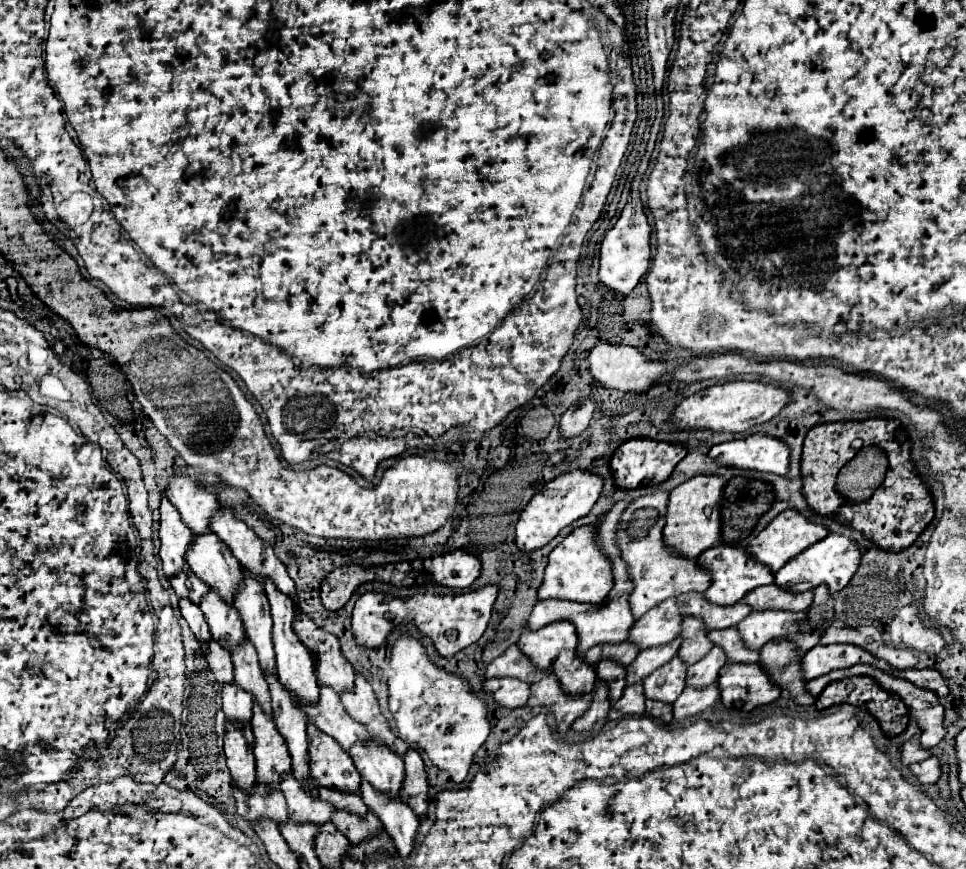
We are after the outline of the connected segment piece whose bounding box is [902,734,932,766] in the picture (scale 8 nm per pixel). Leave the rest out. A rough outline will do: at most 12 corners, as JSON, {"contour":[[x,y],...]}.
{"contour":[[916,734],[914,742],[904,742],[902,762],[906,766],[922,762],[932,756],[930,750],[920,746]]}

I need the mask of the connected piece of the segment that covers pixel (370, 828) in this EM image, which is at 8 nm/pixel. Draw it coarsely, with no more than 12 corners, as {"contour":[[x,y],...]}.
{"contour":[[334,810],[332,822],[350,840],[382,832],[372,812],[356,816]]}

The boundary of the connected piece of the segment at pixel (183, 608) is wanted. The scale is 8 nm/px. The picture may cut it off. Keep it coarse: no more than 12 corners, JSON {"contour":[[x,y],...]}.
{"contour":[[180,598],[180,614],[198,636],[208,642],[210,628],[198,604]]}

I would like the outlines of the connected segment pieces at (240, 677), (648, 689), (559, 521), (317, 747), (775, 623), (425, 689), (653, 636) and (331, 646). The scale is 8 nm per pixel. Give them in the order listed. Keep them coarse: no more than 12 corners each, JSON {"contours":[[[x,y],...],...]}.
{"contours":[[[248,638],[232,648],[234,682],[270,712],[270,690]],[[680,656],[644,680],[644,694],[672,704],[686,686]],[[570,470],[544,488],[516,522],[532,552],[586,516],[602,476]],[[308,722],[314,782],[360,794],[360,774],[332,736]],[[808,610],[752,612],[738,632],[748,648],[786,636],[798,648],[818,644]],[[414,636],[390,656],[396,734],[462,782],[490,734],[470,682]],[[676,598],[634,624],[628,640],[640,648],[672,642],[684,616]],[[302,610],[294,632],[314,656],[318,684],[354,686],[354,668],[334,634]]]}

